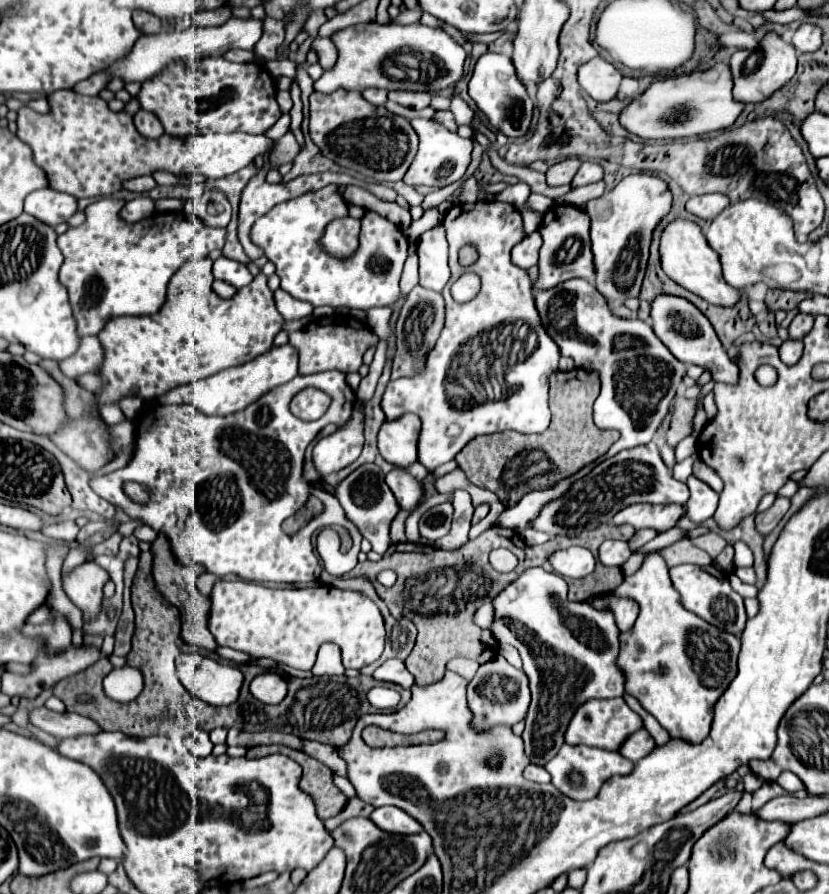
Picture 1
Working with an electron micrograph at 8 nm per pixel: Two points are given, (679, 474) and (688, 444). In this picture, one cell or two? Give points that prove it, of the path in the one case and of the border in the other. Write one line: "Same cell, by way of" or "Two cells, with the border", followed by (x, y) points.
Two cells, with the border (677, 461), (680, 463), (681, 461), (685, 460), (688, 456), (695, 454), (699, 450)

